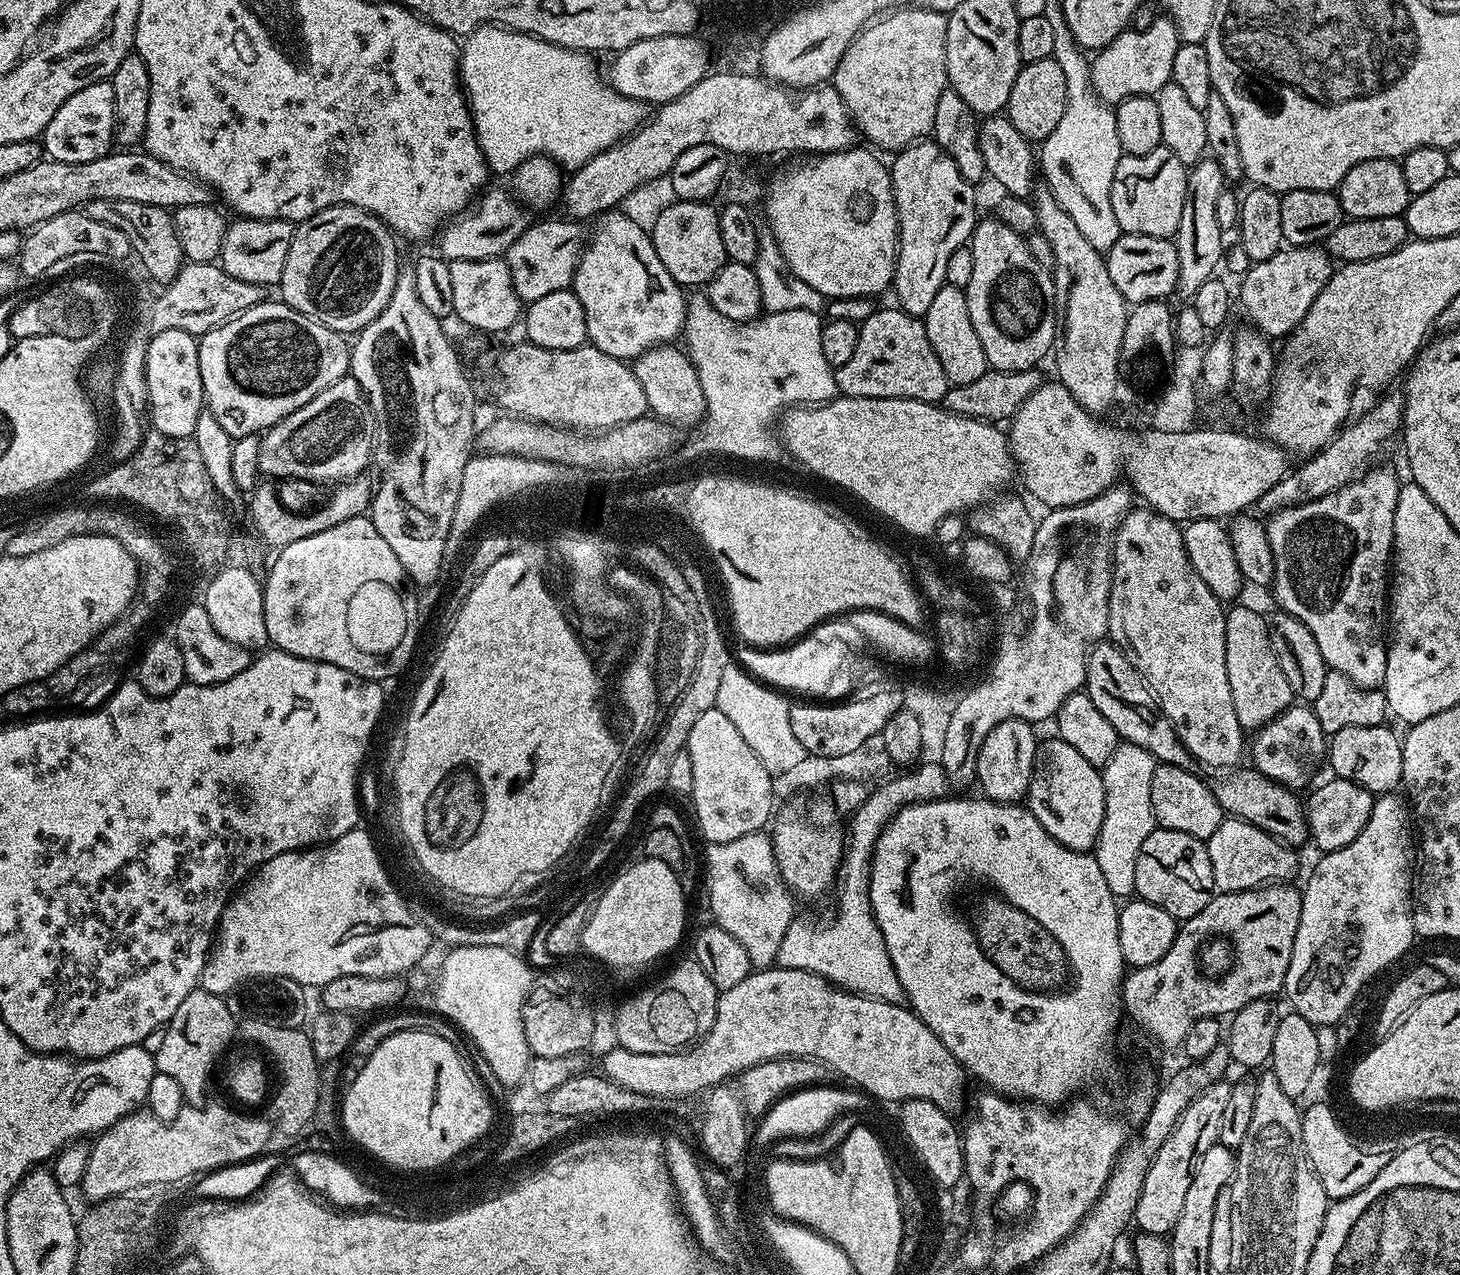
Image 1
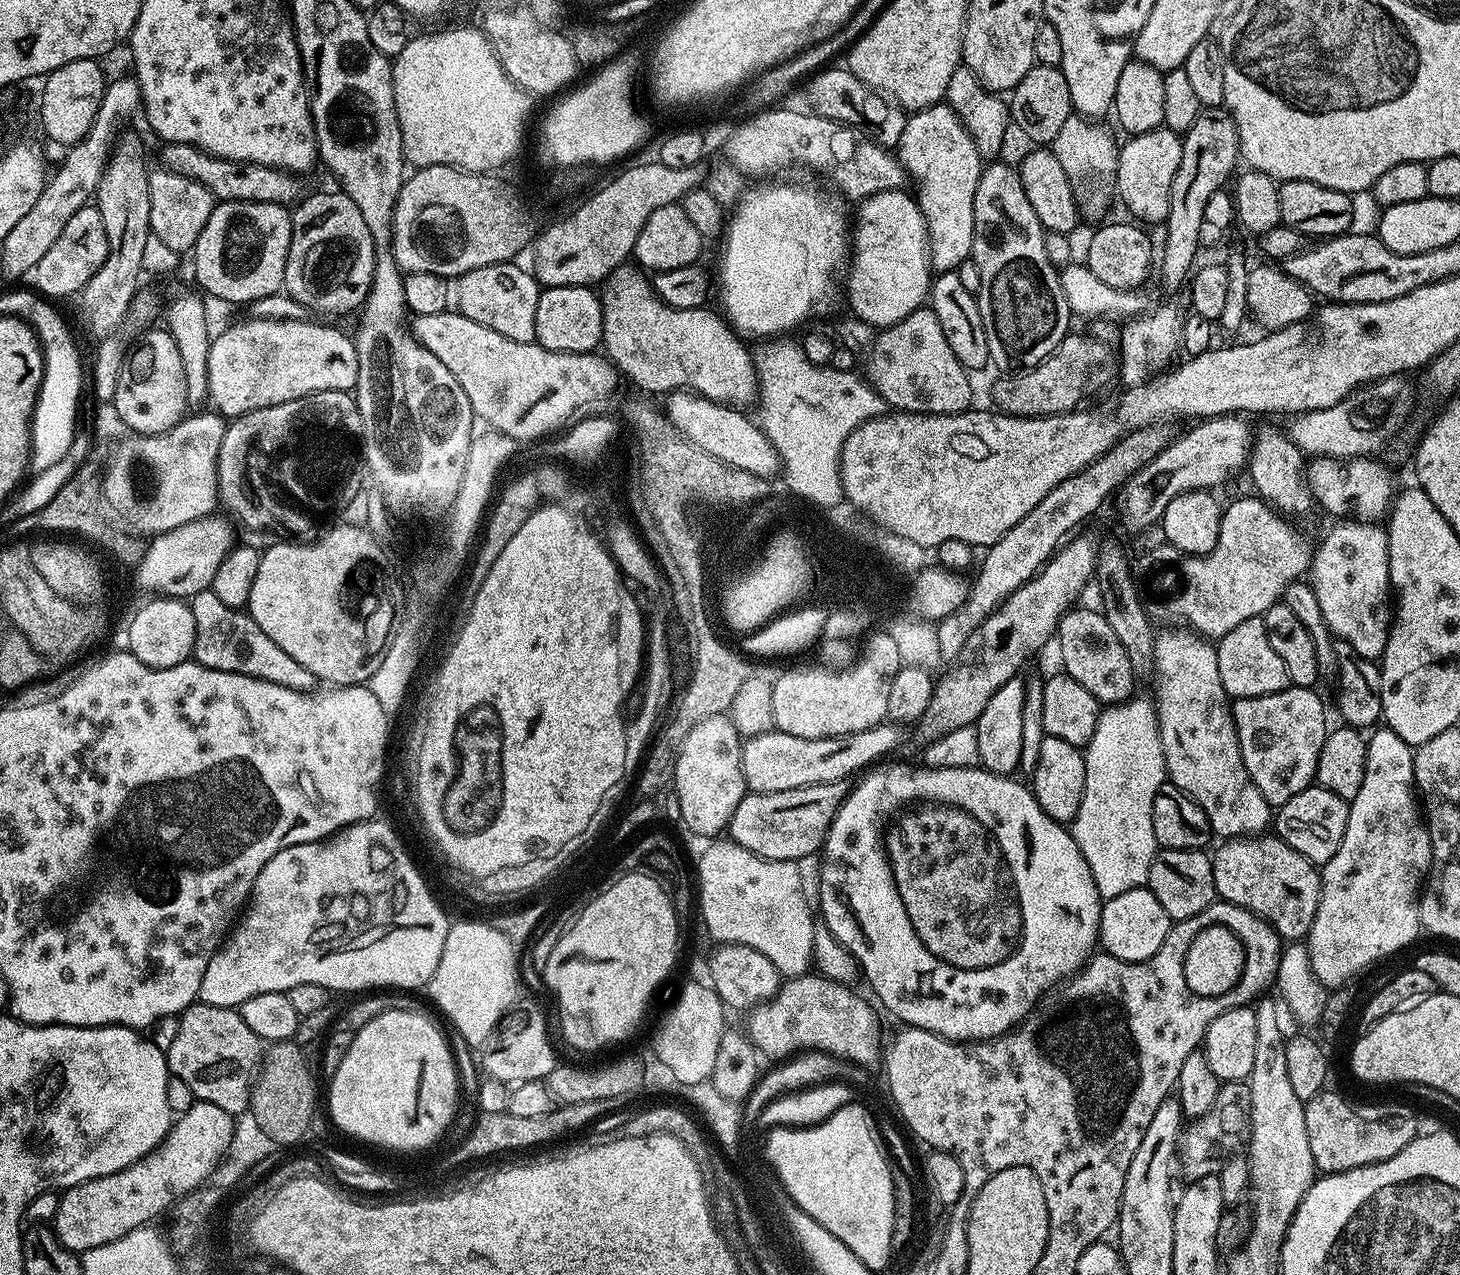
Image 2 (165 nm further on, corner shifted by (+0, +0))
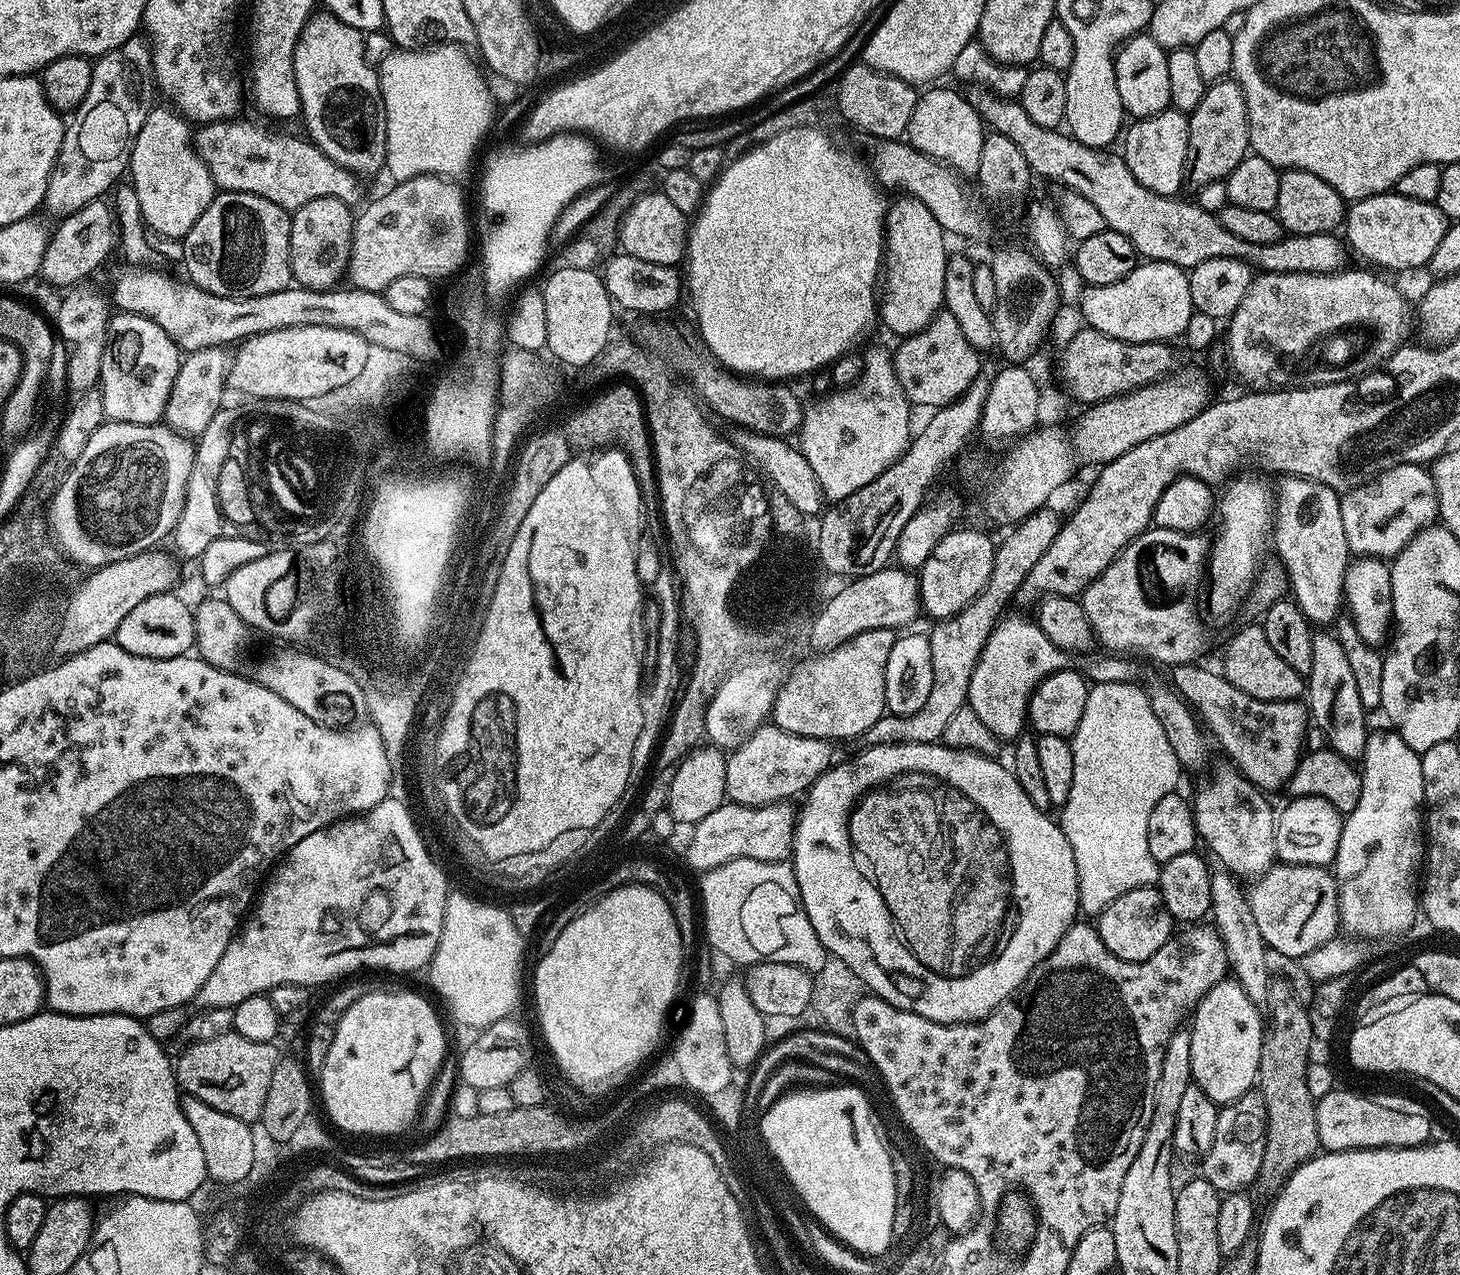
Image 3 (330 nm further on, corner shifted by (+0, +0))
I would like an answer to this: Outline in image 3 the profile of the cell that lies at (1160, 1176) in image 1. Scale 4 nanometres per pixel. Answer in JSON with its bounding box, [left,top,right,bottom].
[1202,1090,1268,1194]

